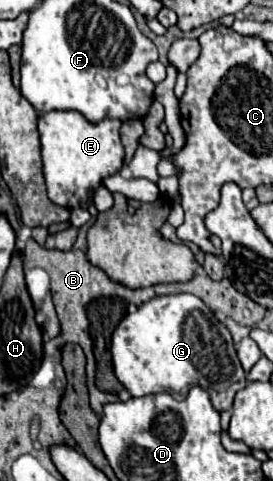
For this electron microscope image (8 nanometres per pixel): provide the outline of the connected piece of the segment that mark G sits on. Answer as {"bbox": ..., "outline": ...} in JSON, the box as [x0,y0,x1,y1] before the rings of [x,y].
{"bbox":[112,293,246,411],"outline":[[[190,293],[176,295],[158,295],[146,303],[142,303],[136,313],[128,313],[112,331],[112,367],[118,381],[130,391],[132,397],[142,397],[160,391],[184,393],[186,389],[200,385],[212,395],[214,407],[218,411],[230,409],[234,395],[246,385],[244,369],[238,361],[234,341],[230,331],[214,317],[214,313],[204,305],[202,299]]]}

